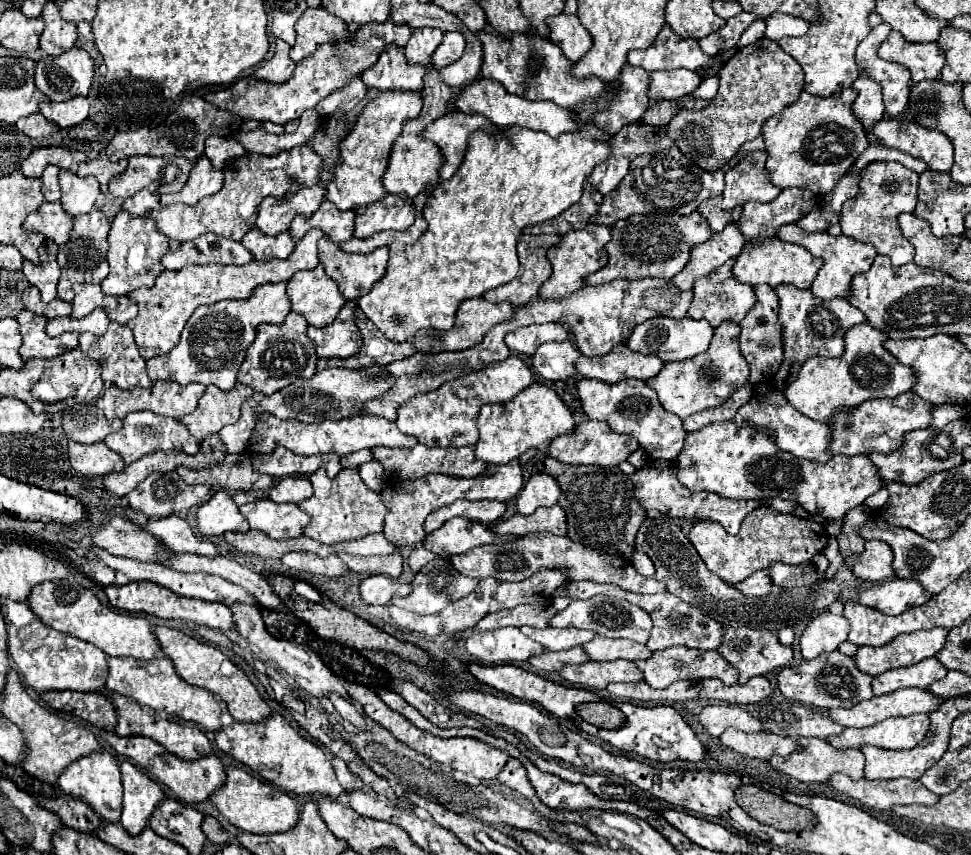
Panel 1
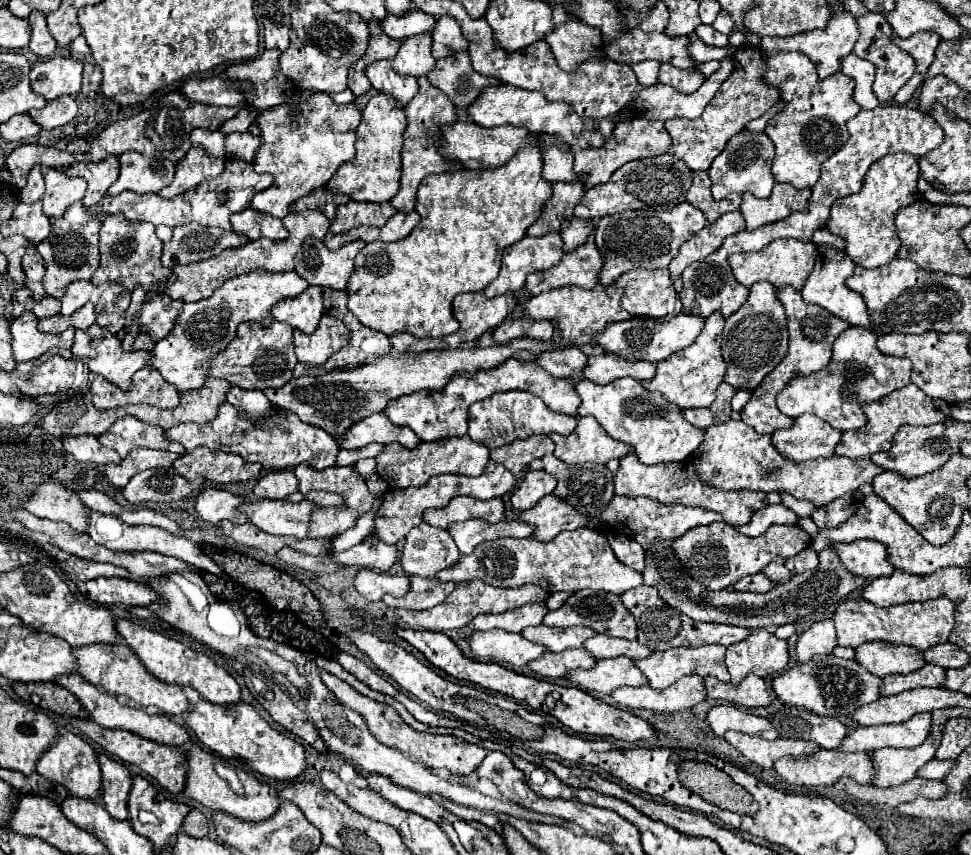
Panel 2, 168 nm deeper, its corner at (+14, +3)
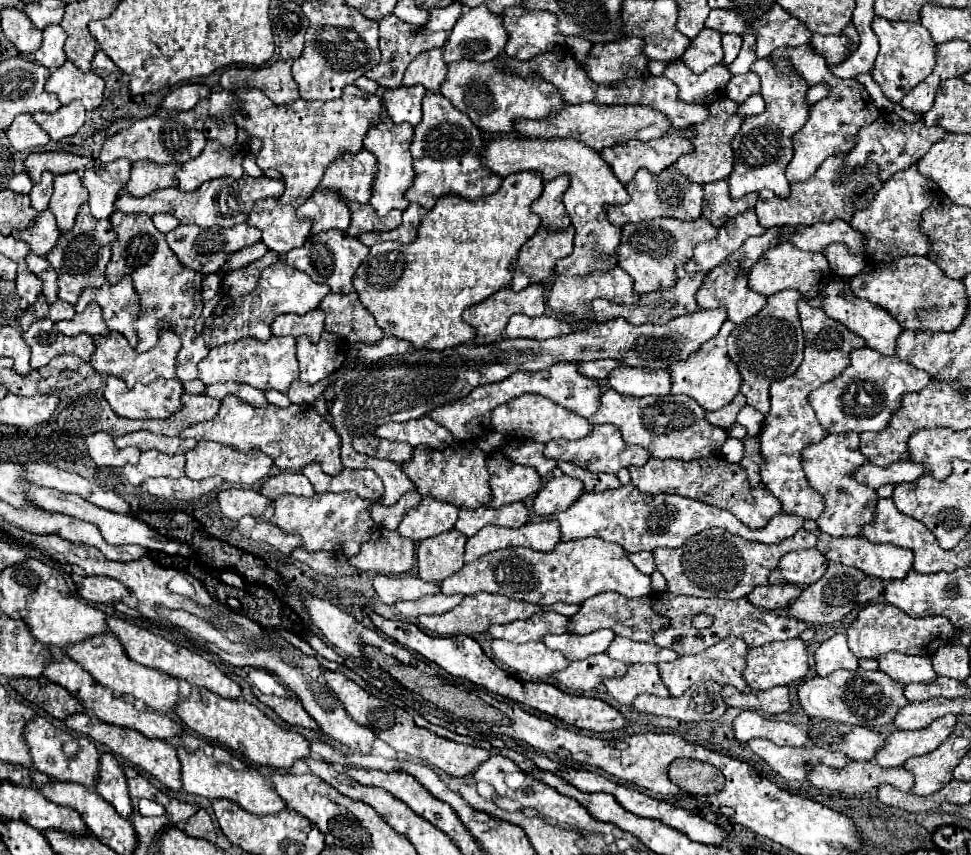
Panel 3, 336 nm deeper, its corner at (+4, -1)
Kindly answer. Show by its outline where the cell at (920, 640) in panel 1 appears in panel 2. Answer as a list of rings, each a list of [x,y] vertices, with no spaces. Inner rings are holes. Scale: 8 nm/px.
[[[887,641],[859,645],[855,649],[855,661],[877,677],[885,677],[887,673],[911,673],[925,665],[923,651],[909,649],[909,645],[889,645]]]

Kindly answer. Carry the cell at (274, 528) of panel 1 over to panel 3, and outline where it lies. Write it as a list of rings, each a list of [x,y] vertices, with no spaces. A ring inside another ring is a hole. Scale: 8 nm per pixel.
[[[351,491],[321,493],[313,497],[295,497],[285,493],[275,499],[275,515],[271,517],[271,523],[281,527],[285,533],[301,535],[307,551],[341,551],[345,557],[353,557],[359,553],[361,545],[371,539],[375,529],[369,513],[371,505],[373,501],[367,501]]]

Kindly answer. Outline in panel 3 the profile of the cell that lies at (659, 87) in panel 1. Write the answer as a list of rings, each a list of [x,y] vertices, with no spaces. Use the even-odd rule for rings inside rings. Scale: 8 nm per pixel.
[[[679,59],[665,69],[665,77],[679,87],[679,99],[685,103],[709,105],[725,97],[725,87],[731,79],[731,73],[725,63],[719,63],[697,75]]]

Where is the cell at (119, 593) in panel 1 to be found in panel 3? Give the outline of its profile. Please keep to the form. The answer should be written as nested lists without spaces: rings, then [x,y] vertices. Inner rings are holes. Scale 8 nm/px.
[[[81,577],[75,583],[79,597],[91,603],[113,603],[129,595],[127,587],[111,577]]]

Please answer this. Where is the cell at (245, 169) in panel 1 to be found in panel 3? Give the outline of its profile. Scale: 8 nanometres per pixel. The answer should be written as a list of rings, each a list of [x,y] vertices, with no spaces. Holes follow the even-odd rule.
[[[243,175],[241,179],[213,179],[213,181],[207,181],[203,183],[197,191],[191,191],[191,193],[185,193],[177,187],[169,187],[169,189],[163,189],[163,191],[155,191],[147,197],[129,197],[129,195],[123,195],[117,199],[115,207],[119,211],[125,211],[125,213],[171,213],[173,217],[177,217],[181,223],[195,223],[199,227],[213,227],[213,225],[219,225],[219,227],[233,227],[237,223],[243,223],[247,221],[255,201],[259,199],[267,199],[267,197],[281,197],[285,191],[285,183],[283,181],[277,181],[277,179],[269,179],[269,177],[259,177],[259,179],[253,179],[249,175]]]

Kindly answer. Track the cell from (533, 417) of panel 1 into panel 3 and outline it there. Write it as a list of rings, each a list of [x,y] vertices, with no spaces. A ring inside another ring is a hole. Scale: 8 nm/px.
[[[521,395],[505,405],[499,405],[491,413],[491,429],[503,433],[507,439],[531,439],[539,443],[549,443],[551,439],[583,439],[591,433],[593,425],[579,417],[577,413],[571,413],[569,409],[553,403],[551,399],[545,399],[541,395]]]

